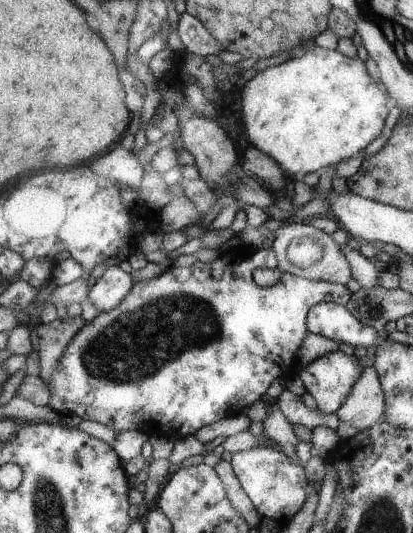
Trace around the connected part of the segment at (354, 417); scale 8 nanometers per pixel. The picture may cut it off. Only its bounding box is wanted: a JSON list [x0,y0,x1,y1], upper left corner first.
[335,366,386,430]

